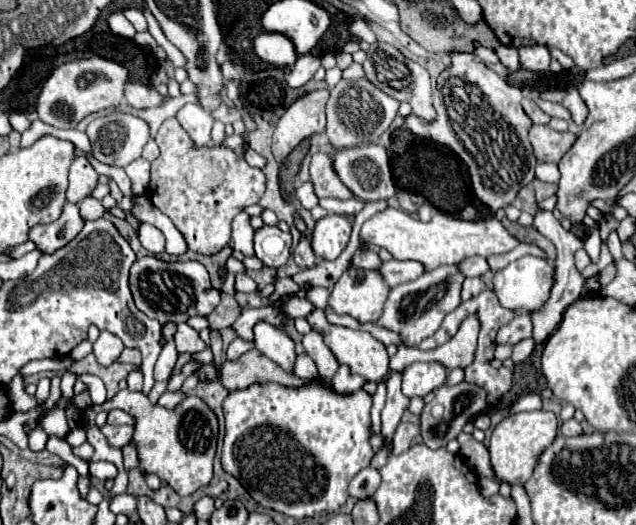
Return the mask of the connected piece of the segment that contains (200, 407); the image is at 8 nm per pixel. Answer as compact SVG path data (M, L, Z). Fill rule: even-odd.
M120 390L106 404L93 404L84 413L84 430L87 431L95 425L95 416L99 411L109 412L112 408L126 410L136 418L134 440L138 446L142 470L146 470L148 474L156 474L160 480L168 482L180 496L190 496L210 484L212 462L216 454L218 422L214 412L198 396L186 396L174 410L166 410L158 404L152 404L142 392Z

